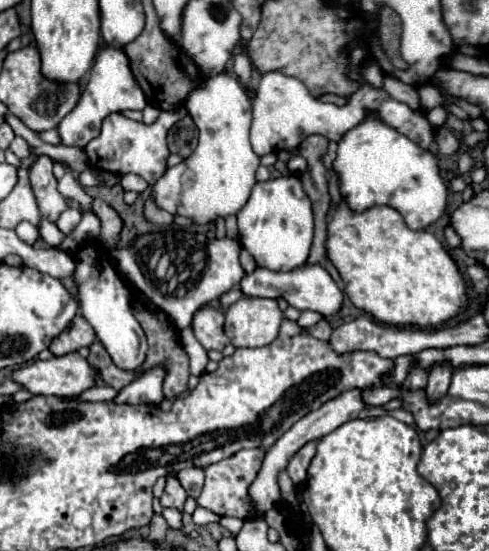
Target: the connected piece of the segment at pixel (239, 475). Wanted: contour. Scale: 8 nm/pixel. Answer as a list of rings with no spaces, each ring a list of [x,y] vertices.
[[[242,449],[236,455],[222,459],[220,463],[214,463],[212,467],[208,467],[202,493],[196,499],[198,507],[204,507],[220,517],[222,515],[238,517],[238,519],[252,517],[252,513],[248,509],[248,503],[250,503],[248,501],[248,485],[254,481],[260,465],[262,465],[262,449]]]

